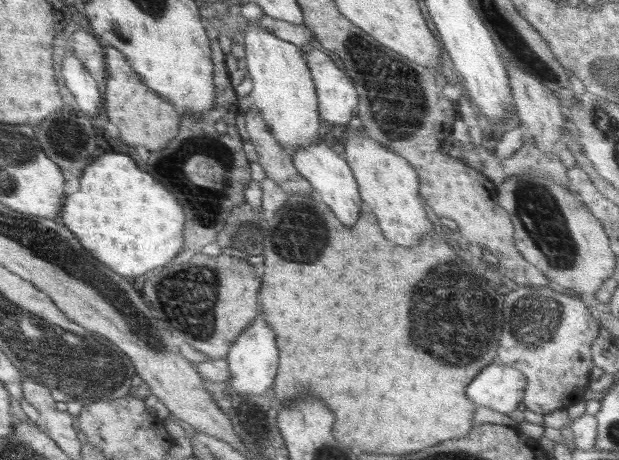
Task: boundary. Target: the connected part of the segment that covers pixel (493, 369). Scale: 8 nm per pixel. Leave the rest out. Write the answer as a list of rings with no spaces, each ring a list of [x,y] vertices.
[[[490,363],[480,371],[480,377],[468,385],[466,395],[477,406],[484,405],[506,415],[523,401],[527,379],[520,370],[500,363]]]

